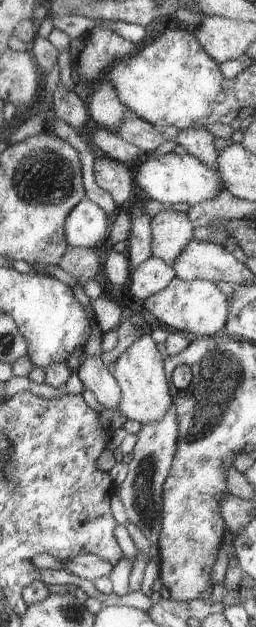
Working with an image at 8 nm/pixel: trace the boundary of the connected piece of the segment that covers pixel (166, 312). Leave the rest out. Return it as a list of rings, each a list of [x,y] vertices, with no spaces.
[[[175,277],[165,290],[150,296],[144,301],[145,313],[151,314],[161,326],[169,326],[181,332],[191,332],[196,337],[220,334],[229,320],[230,298],[227,298],[219,286],[207,280],[184,281]]]

